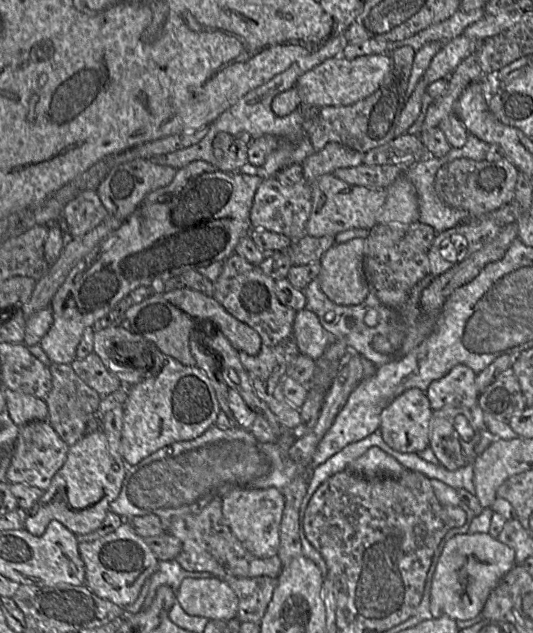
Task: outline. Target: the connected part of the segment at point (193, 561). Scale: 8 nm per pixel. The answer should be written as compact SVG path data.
M222 497L214 498L199 512L172 518L166 532L180 541L181 551L176 560L187 571L209 572L220 579L259 576L277 578L283 567L278 555L269 558L255 557L235 537L222 514Z

